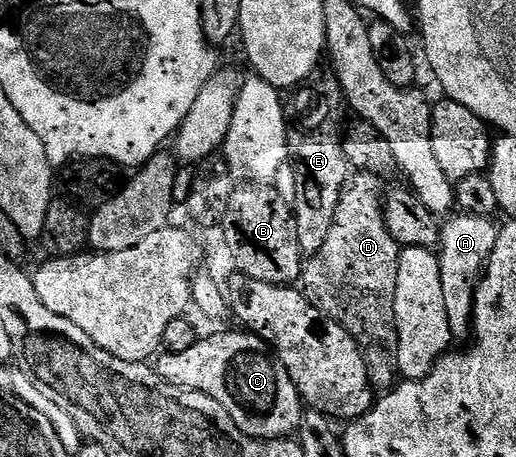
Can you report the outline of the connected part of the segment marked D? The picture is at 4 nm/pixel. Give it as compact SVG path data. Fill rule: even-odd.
M364 172L354 173L346 180L343 192L339 196L339 208L335 208L335 224L331 224L331 233L323 243L323 248L319 248L319 252L312 254L304 263L299 286L312 306L338 322L357 341L365 357L370 380L378 391L385 392L399 378L399 332L395 320L395 288L399 280L402 247L393 239L385 223L381 182L382 179L378 175Z

